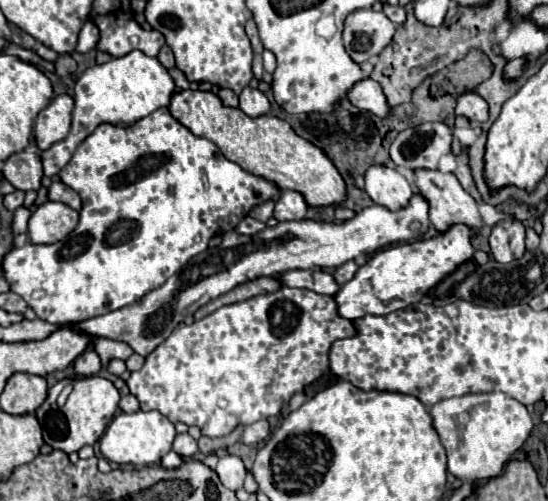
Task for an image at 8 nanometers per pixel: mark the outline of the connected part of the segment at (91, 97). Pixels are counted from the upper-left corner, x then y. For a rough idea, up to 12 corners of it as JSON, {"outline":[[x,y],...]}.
{"outline":[[131,51],[75,83],[67,139],[41,151],[47,177],[99,125],[131,125],[167,107],[175,83]]}

